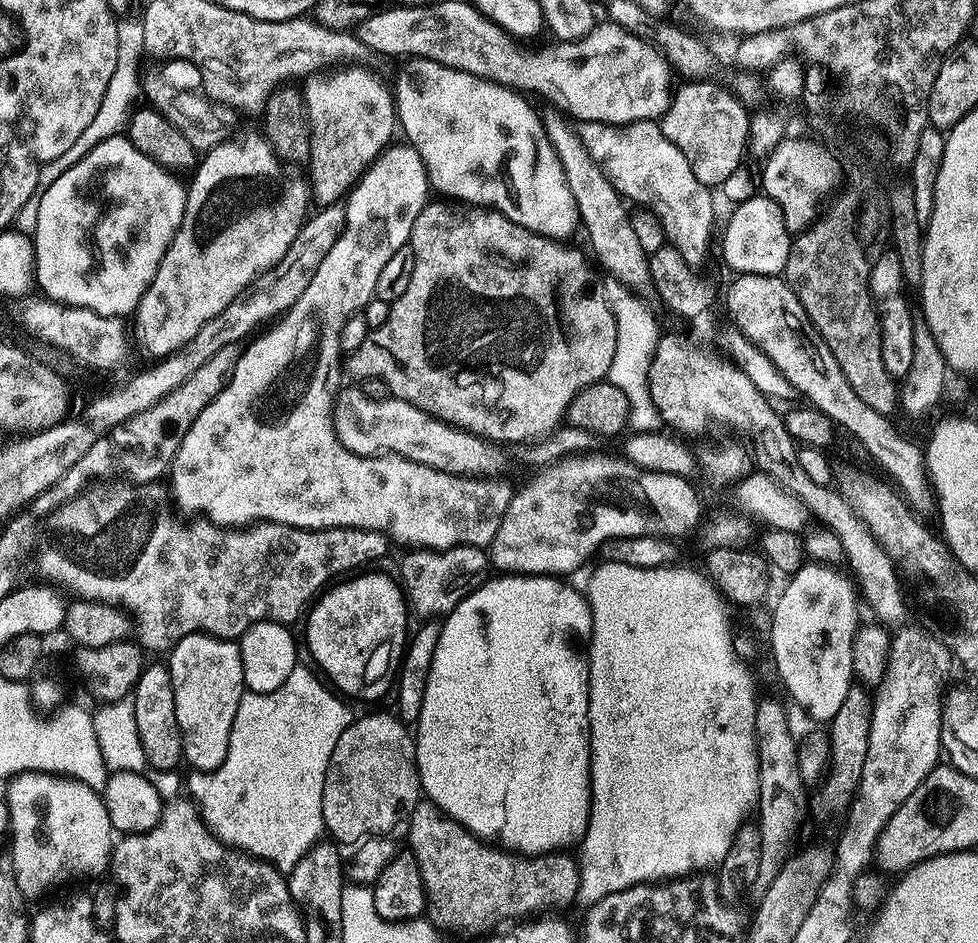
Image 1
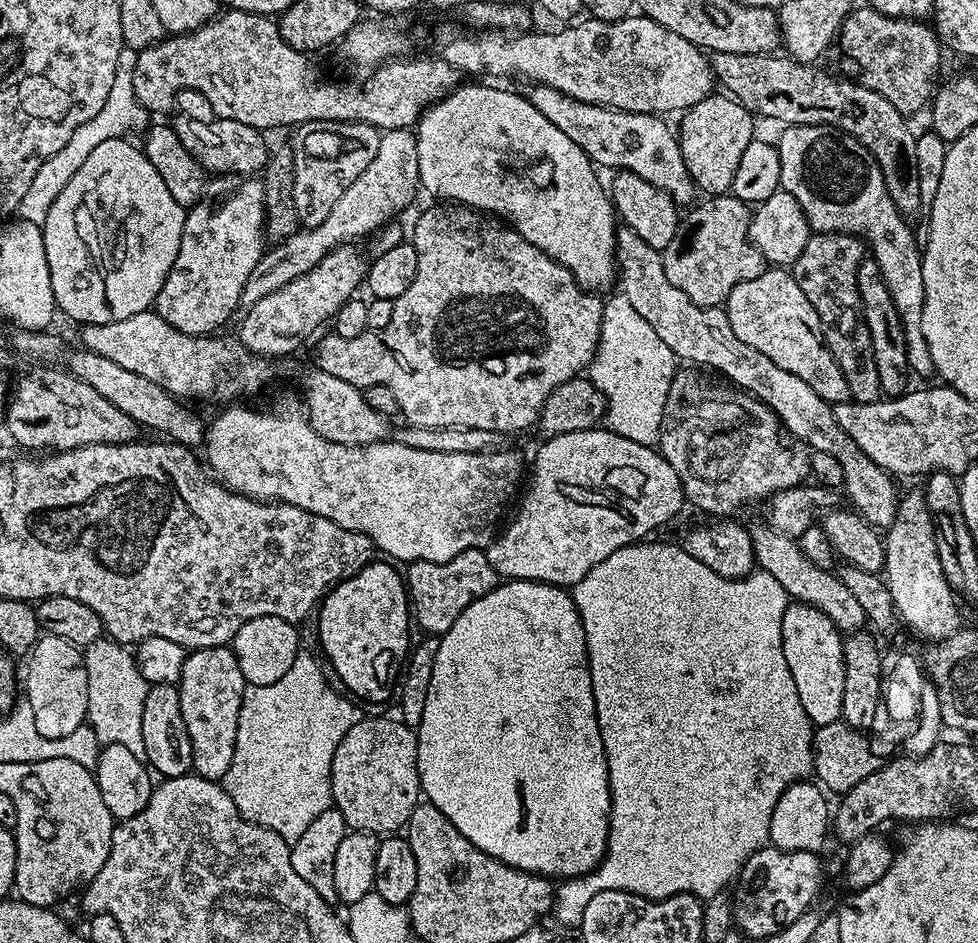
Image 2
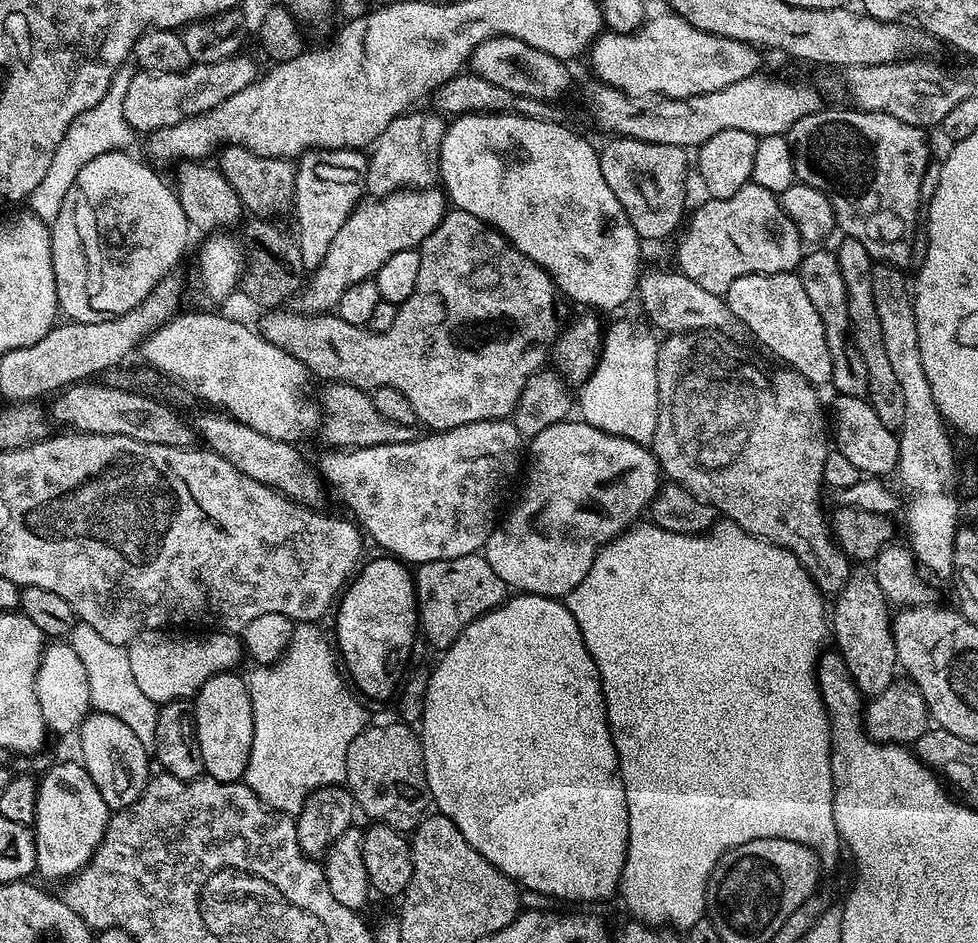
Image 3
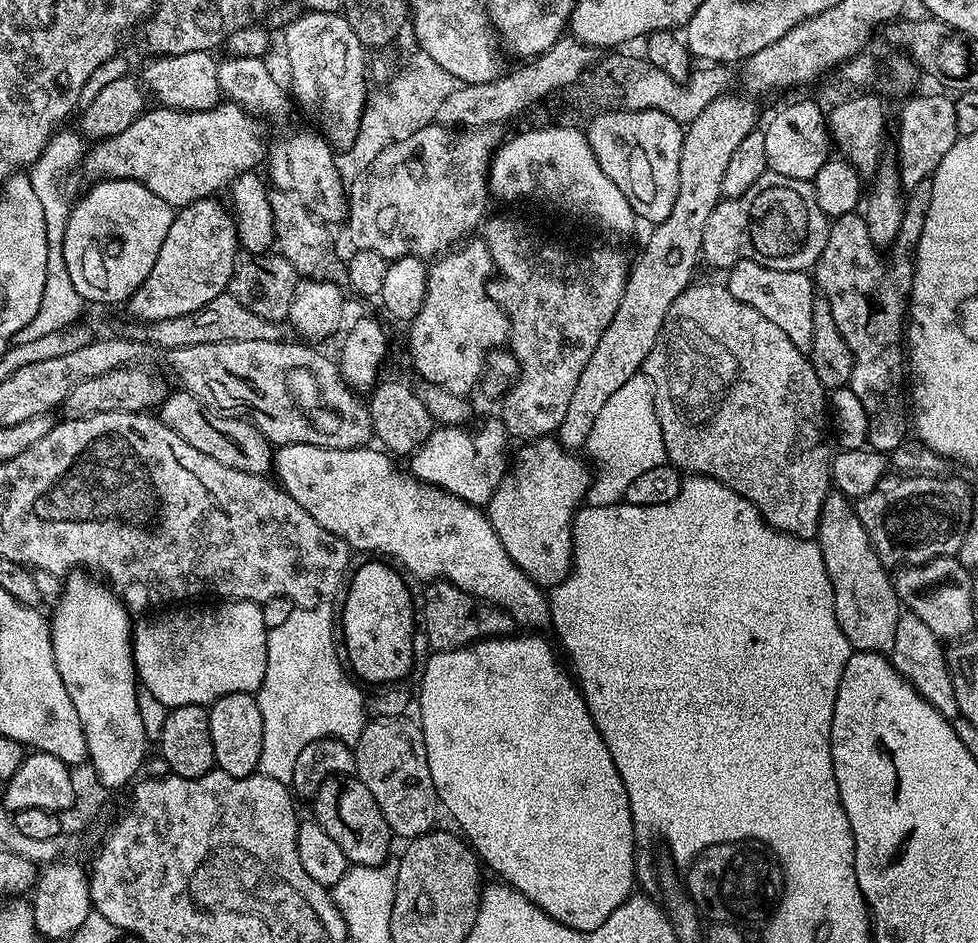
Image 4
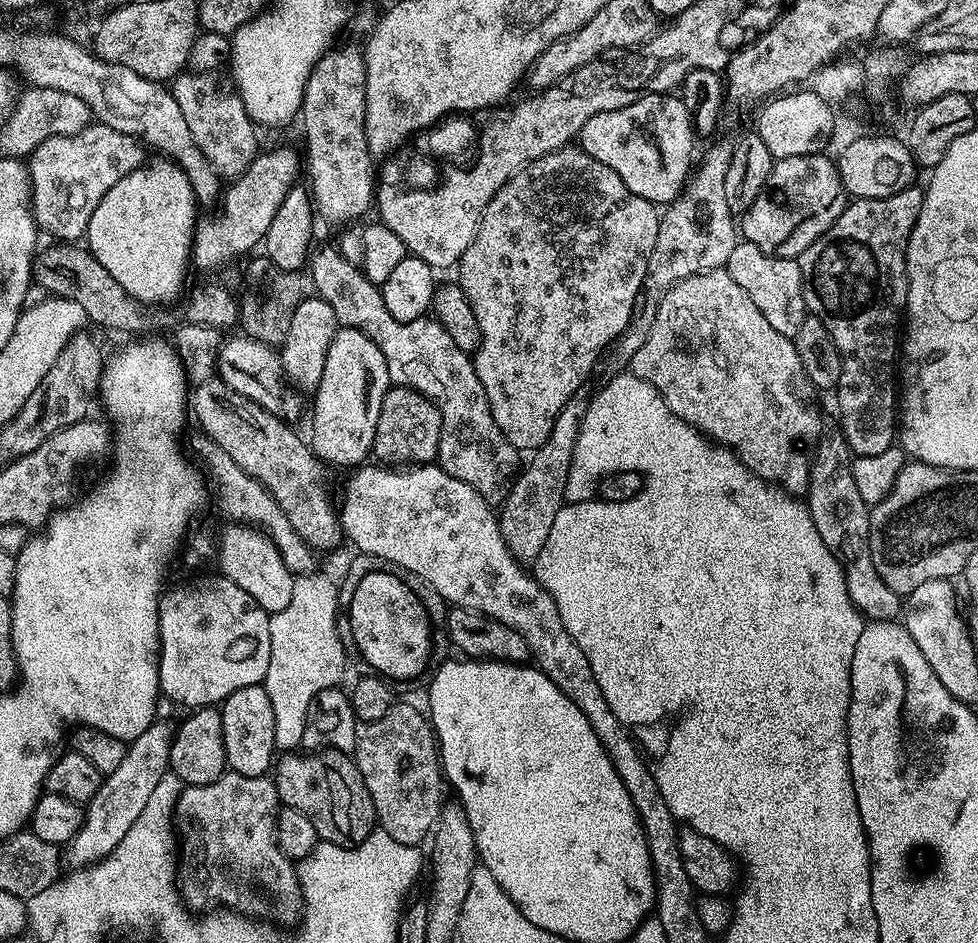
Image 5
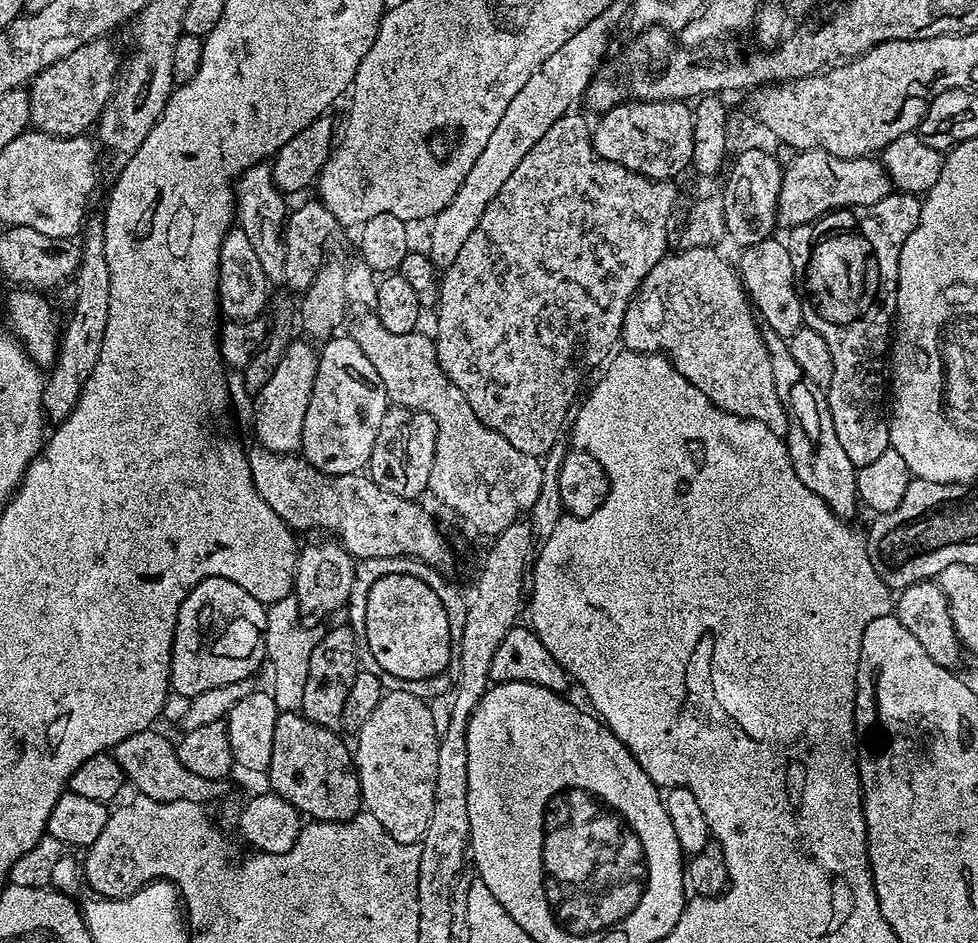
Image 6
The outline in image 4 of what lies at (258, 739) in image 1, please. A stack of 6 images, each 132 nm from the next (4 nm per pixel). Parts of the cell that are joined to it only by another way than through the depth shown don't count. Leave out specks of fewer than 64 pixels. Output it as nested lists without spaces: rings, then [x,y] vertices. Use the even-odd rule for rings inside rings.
[[[325,602],[313,608],[293,607],[290,618],[286,618],[282,626],[268,630],[266,678],[262,678],[262,686],[255,693],[258,710],[262,710],[262,758],[258,772],[283,784],[291,781],[294,762],[298,762],[298,754],[302,754],[310,742],[331,738],[355,745],[366,723],[366,696],[360,693],[361,685],[350,675],[338,651],[338,632],[332,629],[332,606]]]

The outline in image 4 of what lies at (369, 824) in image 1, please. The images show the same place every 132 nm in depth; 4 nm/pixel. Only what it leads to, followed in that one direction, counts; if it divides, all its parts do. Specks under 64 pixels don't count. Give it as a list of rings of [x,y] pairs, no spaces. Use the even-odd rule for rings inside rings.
[[[373,719],[371,722],[365,723],[362,734],[356,739],[354,745],[355,775],[366,786],[366,790],[370,790],[370,794],[374,794],[374,802],[378,802],[378,806],[393,833],[397,837],[404,836],[403,838],[421,836],[433,831],[437,827],[436,808],[438,812],[436,787],[434,786],[434,778],[430,778],[430,762],[426,758],[424,735],[419,723],[415,719],[408,719]]]

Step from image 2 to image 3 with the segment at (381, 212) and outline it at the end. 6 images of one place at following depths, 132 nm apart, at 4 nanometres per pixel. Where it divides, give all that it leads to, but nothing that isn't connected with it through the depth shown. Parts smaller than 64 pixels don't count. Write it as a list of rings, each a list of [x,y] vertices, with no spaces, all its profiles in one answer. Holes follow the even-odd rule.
[[[409,110],[403,116],[394,118],[394,122],[390,122],[390,126],[386,126],[386,130],[382,130],[380,137],[371,145],[366,188],[373,197],[427,187],[437,179],[440,143],[444,137],[446,120],[432,110],[416,111],[420,110]]]

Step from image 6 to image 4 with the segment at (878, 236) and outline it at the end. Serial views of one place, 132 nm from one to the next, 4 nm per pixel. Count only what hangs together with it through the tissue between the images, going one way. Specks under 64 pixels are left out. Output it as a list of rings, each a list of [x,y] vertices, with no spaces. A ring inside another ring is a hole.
[[[931,177],[922,179],[918,186],[907,193],[902,224],[896,235],[896,242],[890,249],[892,265],[885,272],[880,265],[881,253],[873,244],[863,215],[860,214],[841,216],[829,227],[828,241],[814,265],[815,287],[819,295],[830,302],[830,311],[834,313],[838,334],[846,338],[846,346],[850,346],[850,354],[854,358],[854,370],[848,379],[848,387],[852,388],[866,410],[866,418],[869,419],[867,443],[876,452],[885,454],[892,454],[910,436],[910,408],[906,403],[906,348],[902,343],[902,329],[906,324],[906,309],[910,303],[916,243],[926,222],[926,210],[930,210],[932,194]]]

